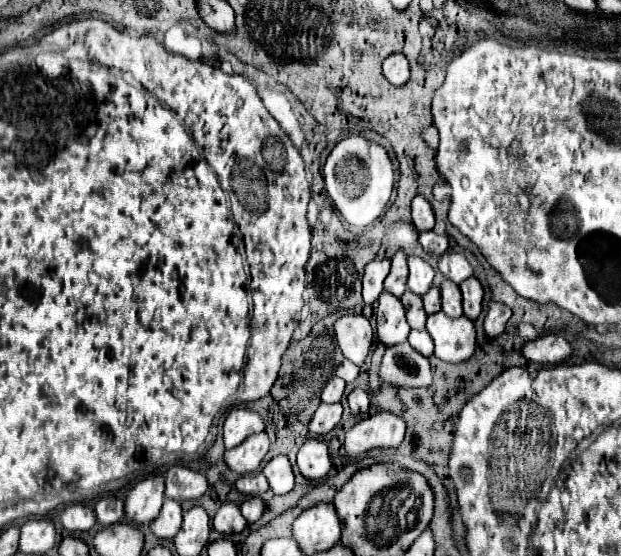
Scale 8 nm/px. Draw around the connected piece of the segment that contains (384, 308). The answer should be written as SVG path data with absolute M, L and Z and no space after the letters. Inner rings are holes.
M382 293L378 299L378 309L376 309L376 335L378 341L386 347L402 343L408 339L410 325L404 317L404 307L400 299L394 299L394 295Z

